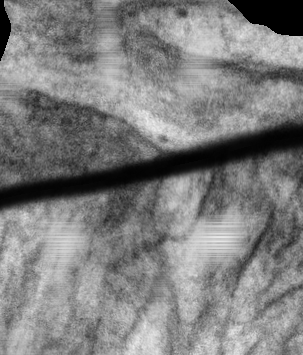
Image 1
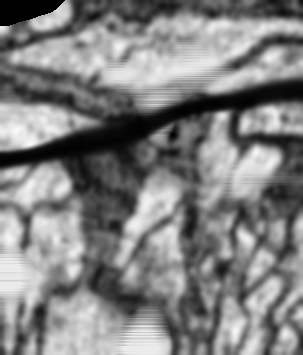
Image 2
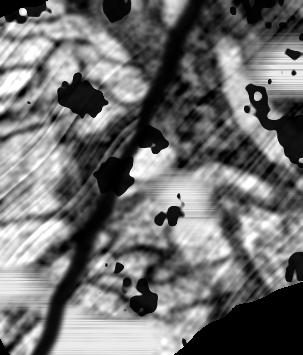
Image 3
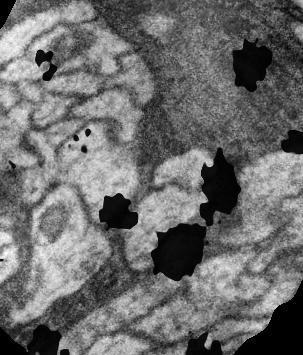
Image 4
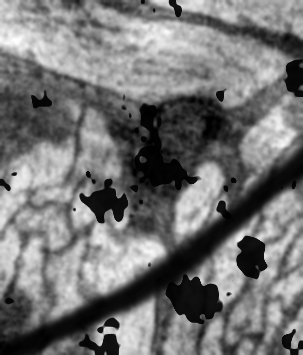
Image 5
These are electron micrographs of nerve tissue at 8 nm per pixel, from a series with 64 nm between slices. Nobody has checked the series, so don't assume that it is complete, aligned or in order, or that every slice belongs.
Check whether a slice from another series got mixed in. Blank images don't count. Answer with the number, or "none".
none

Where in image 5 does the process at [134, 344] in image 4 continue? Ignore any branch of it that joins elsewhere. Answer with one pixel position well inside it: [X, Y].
[213, 353]

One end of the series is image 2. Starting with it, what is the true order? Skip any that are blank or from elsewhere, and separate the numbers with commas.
2, 3, 1, 5, 4

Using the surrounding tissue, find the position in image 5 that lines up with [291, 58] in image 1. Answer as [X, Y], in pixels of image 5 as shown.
[284, 25]

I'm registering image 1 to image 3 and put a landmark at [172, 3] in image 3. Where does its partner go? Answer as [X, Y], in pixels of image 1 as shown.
[32, 142]

